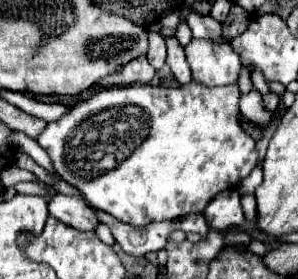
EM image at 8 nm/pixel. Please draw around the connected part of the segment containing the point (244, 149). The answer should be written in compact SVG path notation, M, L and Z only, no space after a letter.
M193 81L179 87L111 87L77 103L59 121L49 123L37 143L49 153L55 171L77 187L93 207L141 229L157 221L203 213L217 193L237 187L257 167L255 141L243 131L239 121L239 97L237 85L205 89Z

